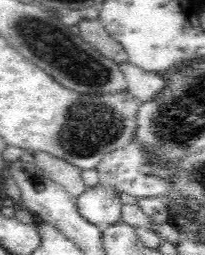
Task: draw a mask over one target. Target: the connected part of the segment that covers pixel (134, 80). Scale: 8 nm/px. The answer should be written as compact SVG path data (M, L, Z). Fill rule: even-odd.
M127 61L118 64L118 67L124 74L127 84L126 92L132 95L135 100L142 101L142 103L154 99L164 89L164 85L166 85L164 78L156 79L156 75L145 73L145 71L140 70L139 67Z

